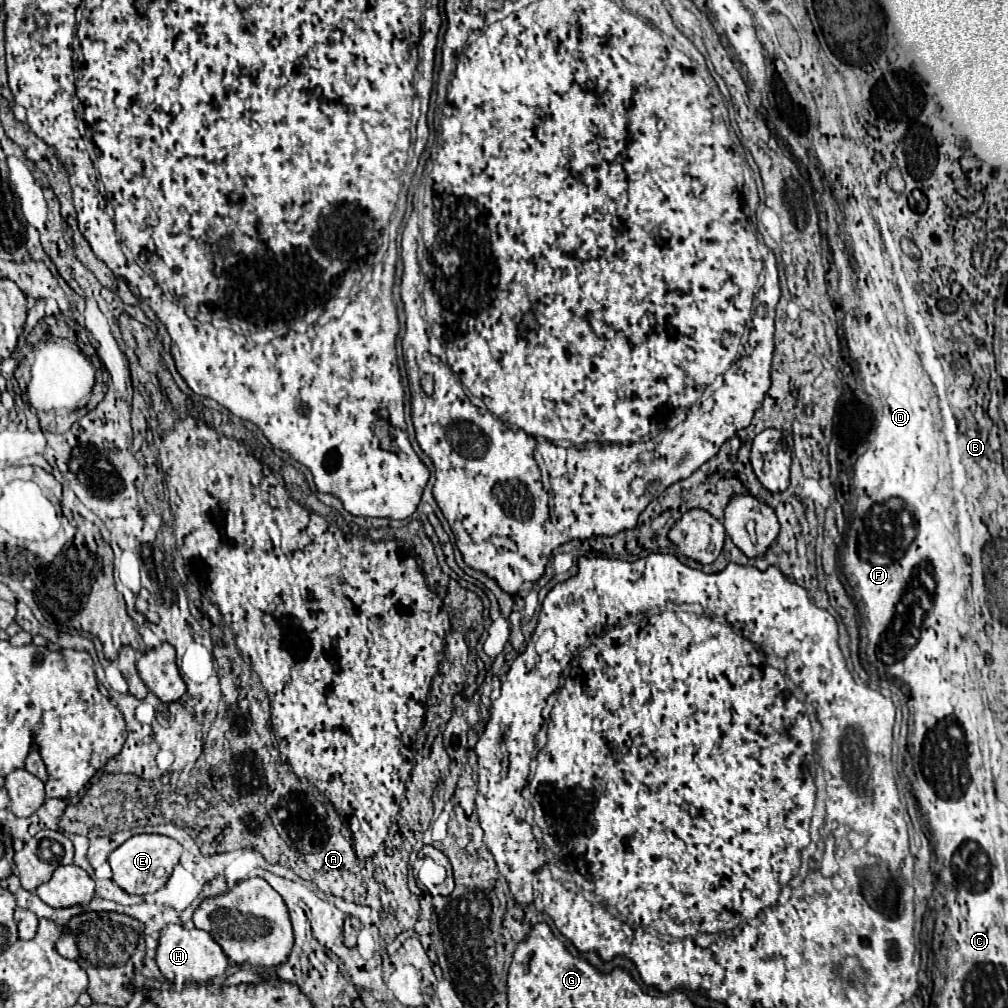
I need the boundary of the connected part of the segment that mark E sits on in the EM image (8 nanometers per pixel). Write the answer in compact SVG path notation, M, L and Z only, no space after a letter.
M162 834L132 836L108 856L110 868L114 872L112 880L128 894L152 894L168 882L174 866L180 860L180 850L182 850L182 844L178 840Z

